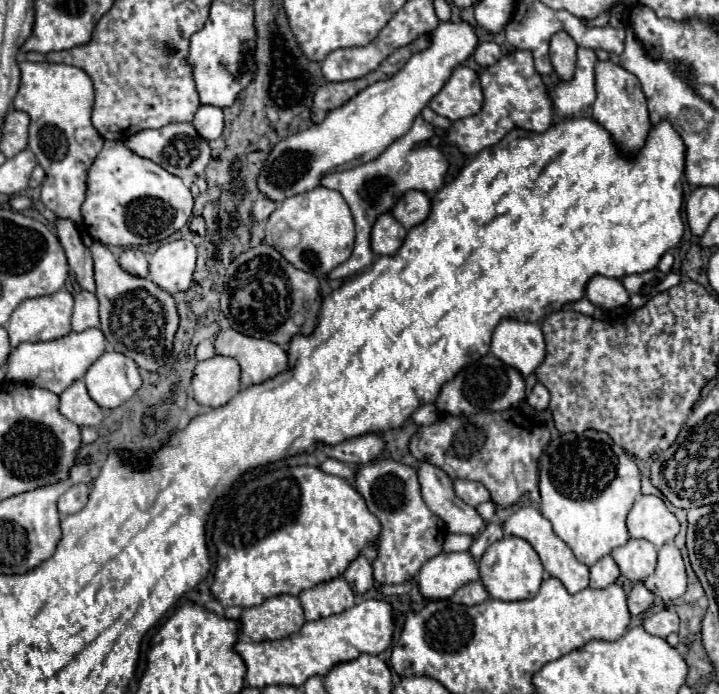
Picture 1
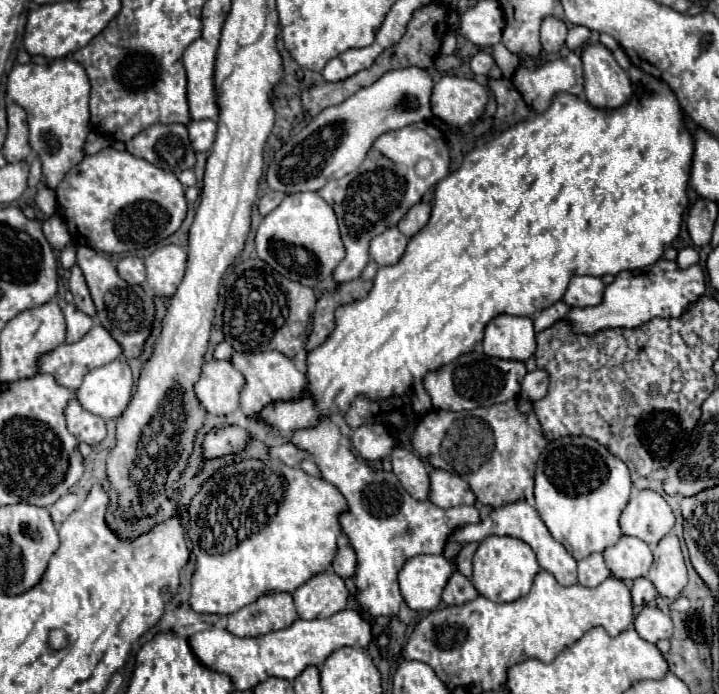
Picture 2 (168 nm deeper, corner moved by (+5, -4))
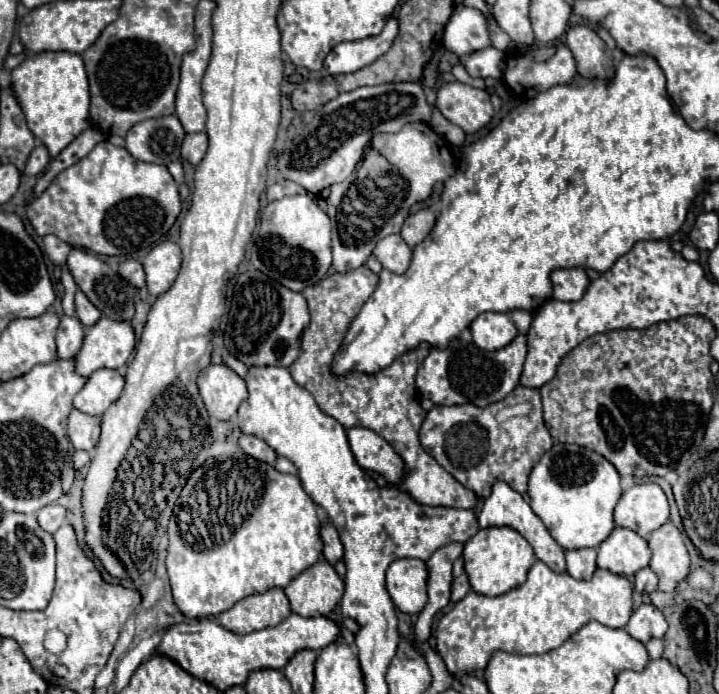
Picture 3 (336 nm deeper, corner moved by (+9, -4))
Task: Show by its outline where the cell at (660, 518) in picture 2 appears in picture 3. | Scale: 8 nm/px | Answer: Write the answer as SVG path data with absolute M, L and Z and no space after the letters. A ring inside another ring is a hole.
M638 483L626 489L614 509L616 525L632 529L642 537L648 537L654 529L662 527L668 517L668 499L656 483Z

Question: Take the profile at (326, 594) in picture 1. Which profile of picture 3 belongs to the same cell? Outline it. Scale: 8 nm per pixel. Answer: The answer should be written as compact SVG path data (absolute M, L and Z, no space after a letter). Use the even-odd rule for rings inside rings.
M316 561L284 587L292 611L302 617L328 615L342 599L342 591L344 581L326 561Z

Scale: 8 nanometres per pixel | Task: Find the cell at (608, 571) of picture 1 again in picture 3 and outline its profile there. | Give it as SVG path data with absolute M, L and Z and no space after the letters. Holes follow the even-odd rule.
M596 549L566 551L566 571L574 579L590 579L596 571Z

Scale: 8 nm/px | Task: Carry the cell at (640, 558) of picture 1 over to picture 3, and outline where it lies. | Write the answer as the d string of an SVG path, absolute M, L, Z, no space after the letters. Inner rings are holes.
M614 527L610 537L598 547L598 567L632 577L650 563L650 547L636 531Z

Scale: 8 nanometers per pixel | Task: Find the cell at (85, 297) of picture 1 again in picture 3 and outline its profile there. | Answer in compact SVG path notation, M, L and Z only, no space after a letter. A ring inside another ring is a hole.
M62 317L60 329L56 333L56 347L58 347L58 357L60 359L72 359L84 339L84 325L78 321L78 317Z

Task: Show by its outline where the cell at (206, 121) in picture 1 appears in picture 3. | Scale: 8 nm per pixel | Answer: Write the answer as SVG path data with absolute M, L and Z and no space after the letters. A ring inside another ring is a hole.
M188 133L182 147L180 147L180 153L192 167L196 167L204 157L206 147L208 147L206 133Z

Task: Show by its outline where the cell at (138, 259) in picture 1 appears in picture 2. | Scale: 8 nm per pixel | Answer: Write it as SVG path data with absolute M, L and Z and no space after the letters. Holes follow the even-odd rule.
M124 257L118 261L116 265L118 275L122 275L122 279L126 279L130 285L136 283L144 283L146 281L146 269L144 269L144 261L138 257Z

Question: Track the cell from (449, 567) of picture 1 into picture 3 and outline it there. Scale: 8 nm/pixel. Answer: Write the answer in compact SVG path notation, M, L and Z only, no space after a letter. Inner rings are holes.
M396 559L386 569L386 589L402 613L420 613L426 605L426 563L420 559Z

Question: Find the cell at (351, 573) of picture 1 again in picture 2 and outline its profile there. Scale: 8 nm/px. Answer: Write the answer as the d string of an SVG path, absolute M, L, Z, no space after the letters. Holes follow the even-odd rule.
M340 545L338 553L336 553L336 559L332 563L334 573L340 575L342 579L348 579L348 577L356 575L356 567L358 567L358 561L356 561L354 549L350 545Z

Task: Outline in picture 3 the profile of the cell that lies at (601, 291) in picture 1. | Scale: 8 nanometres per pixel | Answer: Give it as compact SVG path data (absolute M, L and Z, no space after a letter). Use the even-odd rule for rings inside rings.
M572 267L572 269L556 269L550 275L552 279L552 297L560 299L560 301L578 301L582 299L584 291L588 289L588 275L584 269Z

